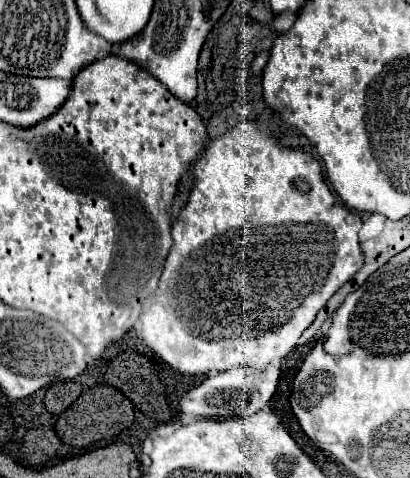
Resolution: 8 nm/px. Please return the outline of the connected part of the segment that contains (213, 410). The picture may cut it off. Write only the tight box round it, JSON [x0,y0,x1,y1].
[180,366,280,418]

